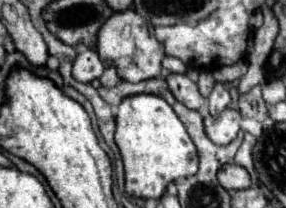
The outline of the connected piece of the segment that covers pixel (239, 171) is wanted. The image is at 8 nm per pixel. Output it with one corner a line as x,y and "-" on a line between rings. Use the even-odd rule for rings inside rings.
224,165
218,171
218,183
226,191
240,191
240,189
248,189
250,187
250,175
240,165

